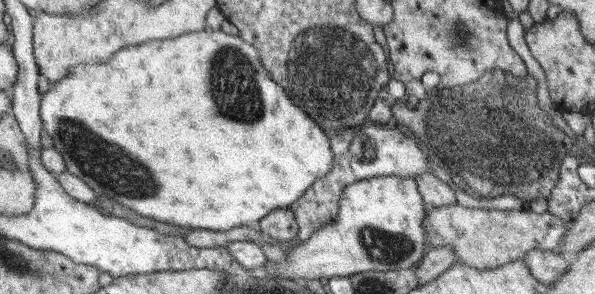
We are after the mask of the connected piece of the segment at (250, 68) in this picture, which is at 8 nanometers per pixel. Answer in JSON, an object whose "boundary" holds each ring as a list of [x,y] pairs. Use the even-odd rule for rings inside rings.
{"boundary":[[[213,30],[209,31],[191,31],[189,33],[184,33],[179,37],[171,37],[169,39],[161,39],[161,40],[150,40],[149,42],[145,42],[139,45],[131,45],[124,47],[117,54],[114,54],[114,57],[107,61],[105,64],[93,64],[89,66],[73,66],[71,70],[69,70],[69,76],[65,79],[59,80],[59,82],[55,82],[55,84],[51,85],[50,88],[45,92],[45,95],[42,96],[42,100],[40,103],[40,118],[42,121],[43,130],[47,130],[47,133],[53,137],[53,147],[61,153],[63,159],[65,159],[65,163],[67,164],[66,171],[73,175],[78,175],[81,179],[85,180],[85,183],[88,183],[97,193],[101,196],[105,196],[110,201],[119,201],[121,205],[127,205],[129,209],[133,209],[133,211],[137,211],[137,213],[141,213],[141,215],[145,215],[145,217],[153,217],[153,219],[157,219],[157,221],[163,221],[163,223],[173,223],[173,225],[179,225],[179,227],[193,227],[193,229],[207,229],[211,231],[229,231],[234,227],[241,226],[257,226],[257,224],[267,217],[267,215],[273,213],[275,210],[279,210],[281,208],[289,208],[291,204],[295,203],[318,179],[325,177],[333,167],[334,153],[331,149],[331,143],[329,143],[329,137],[327,137],[327,133],[325,133],[325,129],[322,128],[316,120],[312,118],[304,109],[295,105],[293,101],[291,101],[291,97],[285,93],[285,88],[277,82],[271,81],[269,79],[269,73],[265,71],[265,67],[261,65],[262,59],[258,53],[258,49],[253,47],[253,44],[245,41],[240,35],[234,36],[229,34],[228,32],[224,32],[223,30]],[[229,119],[237,125],[233,125],[233,127],[229,127]]]}

